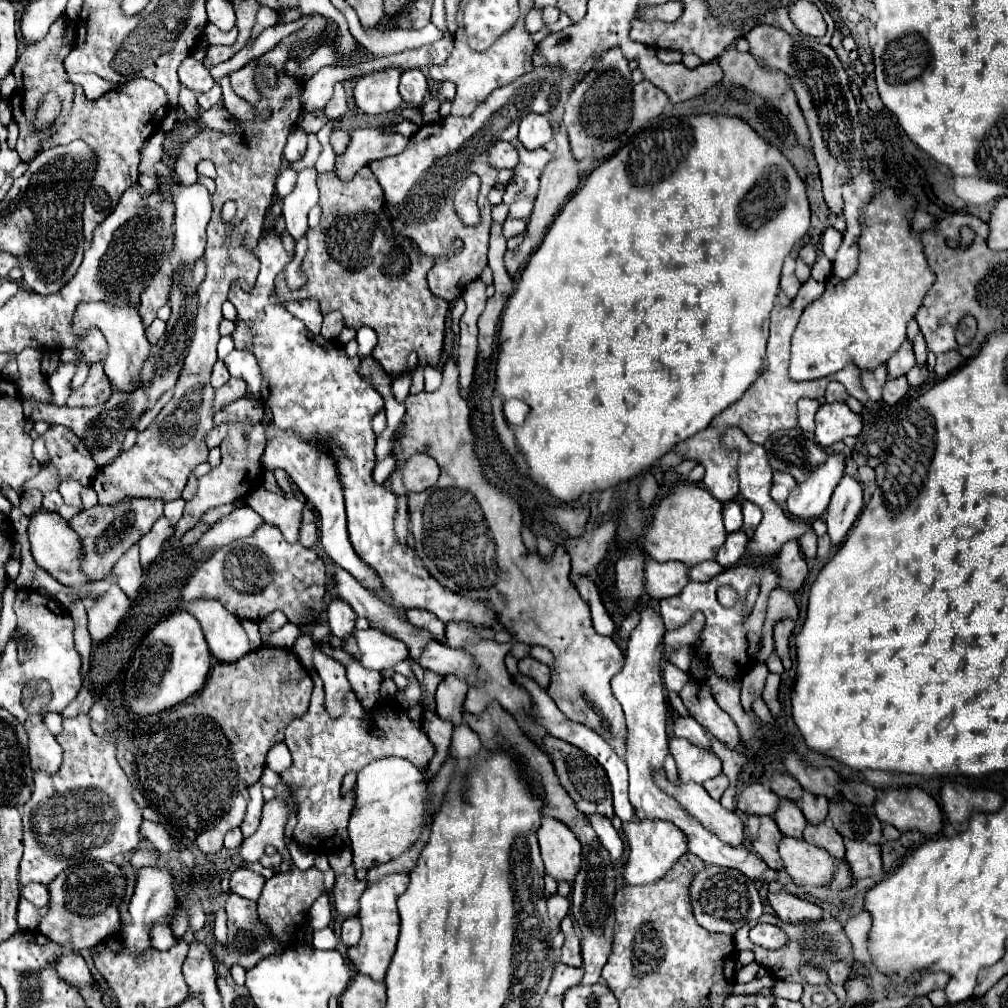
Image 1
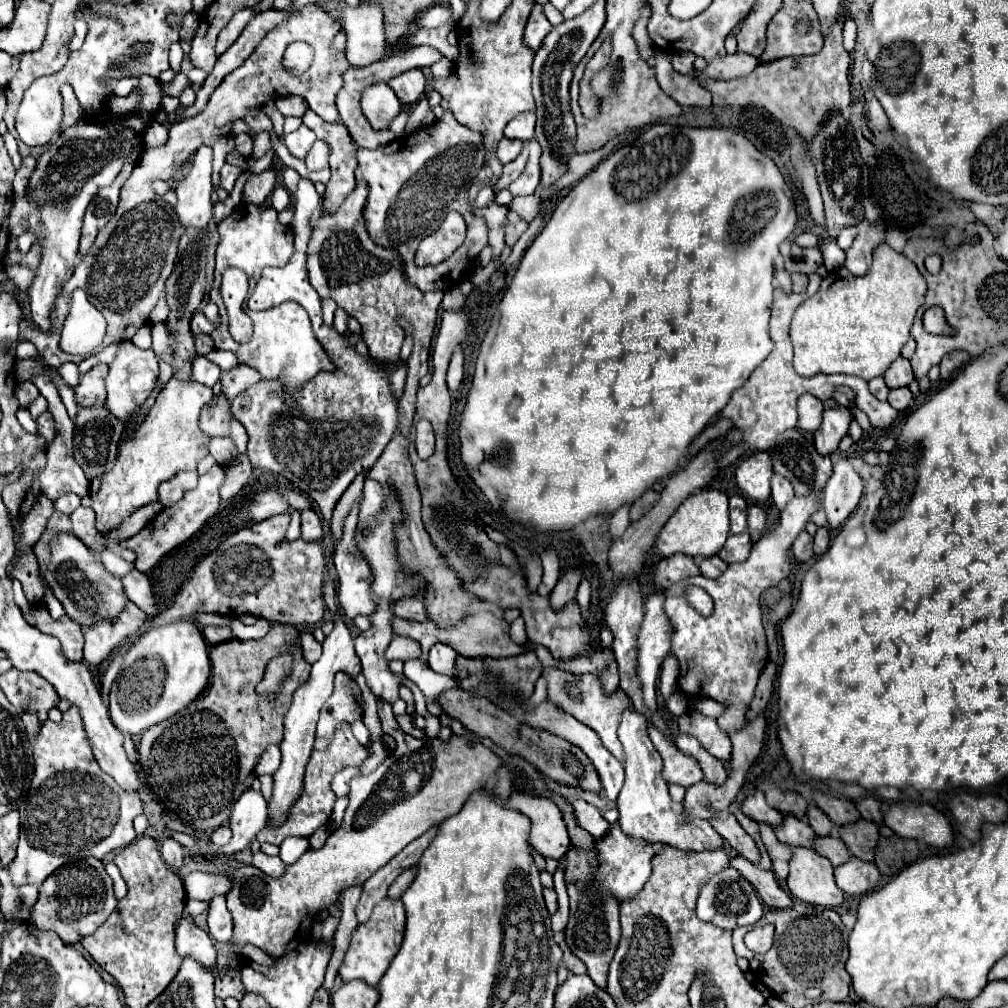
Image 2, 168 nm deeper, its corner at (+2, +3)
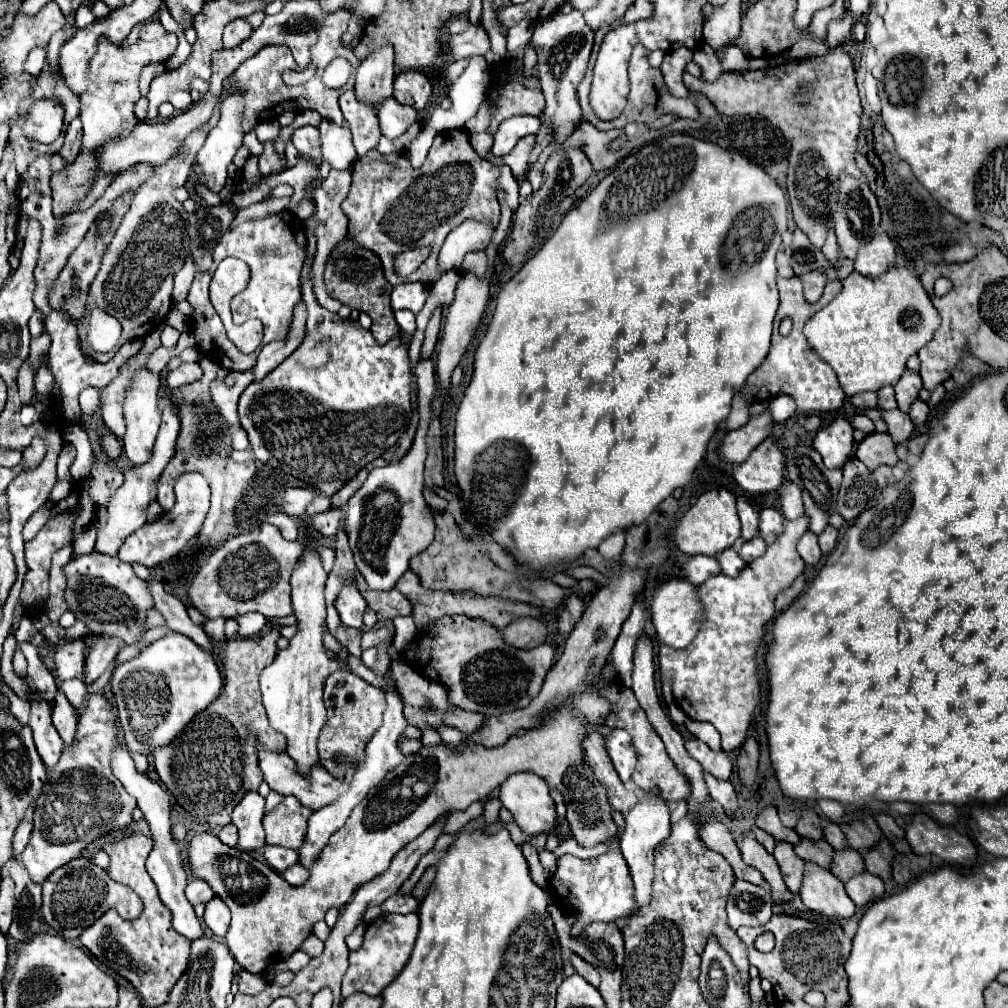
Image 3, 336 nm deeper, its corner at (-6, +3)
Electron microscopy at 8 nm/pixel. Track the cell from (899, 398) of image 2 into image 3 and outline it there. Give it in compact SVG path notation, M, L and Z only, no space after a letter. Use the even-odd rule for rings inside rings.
M914 401L914 405L912 405L912 409L910 409L910 413L908 413L910 417L912 417L912 423L916 425L916 427L924 427L926 425L926 419L928 419L928 415L930 415L930 409L928 409L928 405L924 403L924 401Z

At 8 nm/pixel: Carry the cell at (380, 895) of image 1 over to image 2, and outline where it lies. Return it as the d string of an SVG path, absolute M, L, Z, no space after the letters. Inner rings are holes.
M384 897L372 911L372 917L358 925L352 933L350 939L350 947L346 951L346 957L340 965L340 977L342 981L352 981L352 979L364 979L368 985L376 987L378 981L382 979L382 975L386 973L390 961L394 959L394 955L398 953L398 947L402 943L402 935L404 935L404 921L406 921L406 913L402 907L400 899L390 899Z

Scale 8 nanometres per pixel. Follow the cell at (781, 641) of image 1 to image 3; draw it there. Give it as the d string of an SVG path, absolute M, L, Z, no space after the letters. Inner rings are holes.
M800 575L788 589L784 589L778 597L776 597L776 611L784 611L804 589L804 575Z

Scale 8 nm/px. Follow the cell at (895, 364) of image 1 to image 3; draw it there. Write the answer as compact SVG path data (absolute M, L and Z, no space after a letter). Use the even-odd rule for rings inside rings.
M906 371L902 375L902 379L894 385L896 391L896 401L898 401L898 409L908 413L908 407L918 399L918 393L922 391L922 379L918 373Z

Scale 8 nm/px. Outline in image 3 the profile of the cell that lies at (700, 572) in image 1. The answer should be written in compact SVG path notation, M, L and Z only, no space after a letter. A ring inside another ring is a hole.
M732 547L718 555L718 563L722 567L722 573L728 577L736 577L748 565L744 559L740 559L740 555Z

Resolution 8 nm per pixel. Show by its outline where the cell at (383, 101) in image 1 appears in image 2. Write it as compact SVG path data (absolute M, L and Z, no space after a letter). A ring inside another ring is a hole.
M376 81L362 91L362 111L372 127L384 129L402 111L402 103L386 81Z

